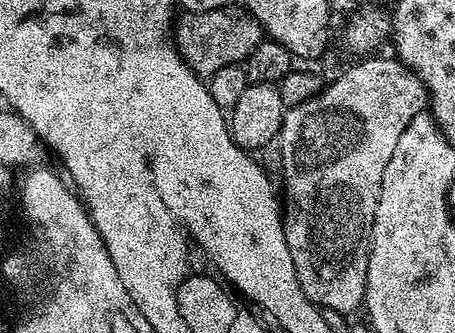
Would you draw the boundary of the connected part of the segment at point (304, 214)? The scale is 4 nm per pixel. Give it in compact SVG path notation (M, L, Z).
M366 57L361 61L355 62L358 63L355 67L350 67L346 72L343 73L339 79L334 79L325 84L322 90L311 97L311 99L303 101L303 103L297 104L294 107L287 106L286 116L282 118L282 128L278 134L276 140L276 148L282 154L282 183L286 186L286 195L284 191L284 222L286 225L286 244L288 245L288 253L292 253L292 265L296 269L296 281L300 281L300 289L304 289L304 293L312 302L314 302L317 307L325 309L327 312L330 311L354 311L363 306L363 299L365 297L365 278L368 272L368 257L370 249L370 234L372 233L372 221L376 217L376 201L380 197L380 181L384 181L384 169L388 169L388 161L392 157L392 149L396 149L396 141L400 141L400 133L404 133L404 129L408 129L408 121L412 121L412 117L416 117L416 113L427 110L428 107L428 96L426 94L426 86L420 81L420 77L416 74L415 71L409 71L403 65L403 63L398 60L397 57L389 57L390 59L374 59L378 57Z

